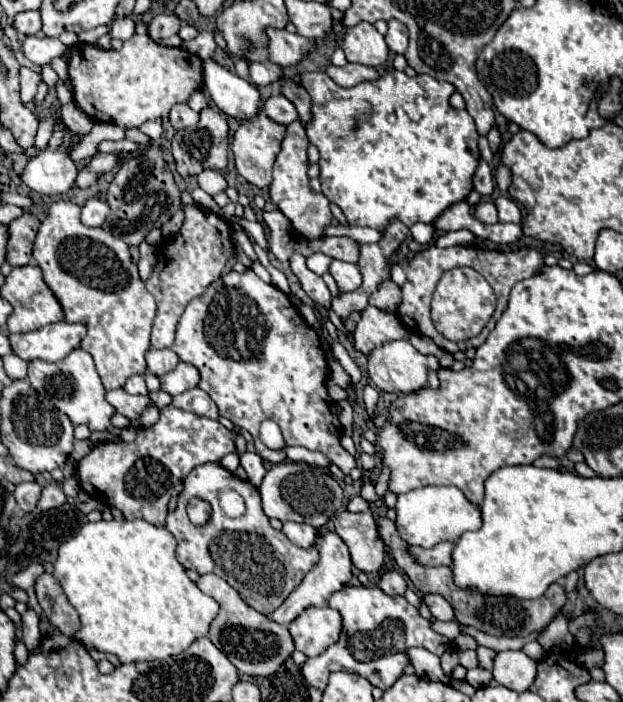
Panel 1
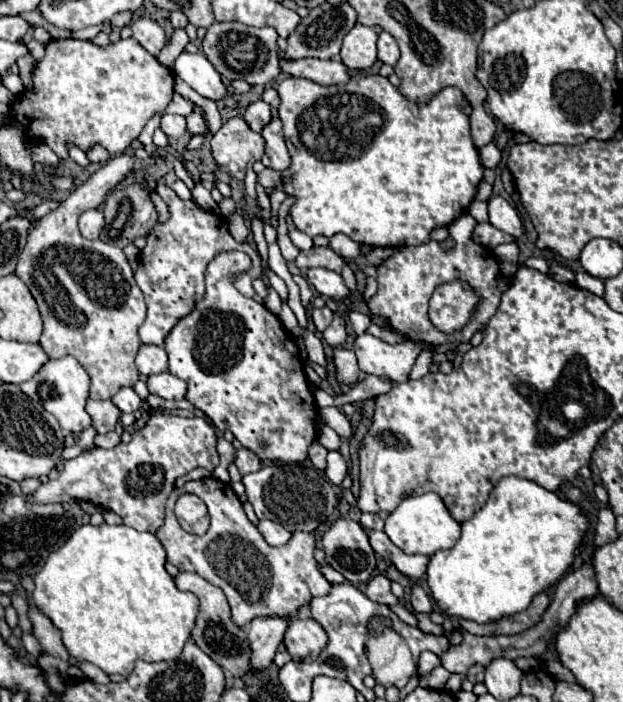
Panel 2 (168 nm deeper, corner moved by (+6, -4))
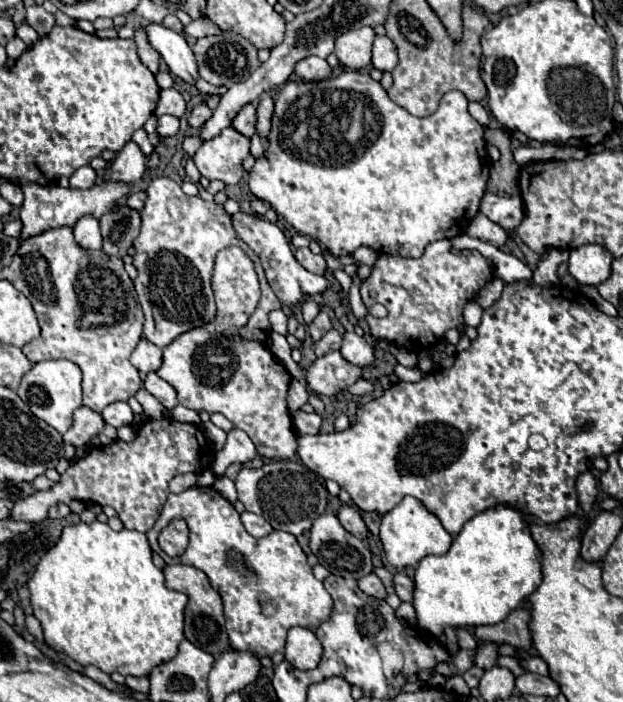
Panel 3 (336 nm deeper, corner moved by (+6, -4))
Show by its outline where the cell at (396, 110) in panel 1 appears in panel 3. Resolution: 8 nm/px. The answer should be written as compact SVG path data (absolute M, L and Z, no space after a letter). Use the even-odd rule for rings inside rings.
M342 72L340 76L320 80L320 82L286 82L278 94L276 110L272 118L272 132L268 136L268 150L264 158L256 160L254 168L250 170L250 190L260 200L266 200L276 214L284 216L300 234L308 234L310 238L318 240L322 248L328 248L334 256L346 256L352 254L358 246L370 246L376 252L396 254L396 256L422 256L426 244L440 238L452 238L458 234L464 234L466 224L478 214L480 200L486 192L488 182L488 170L490 170L490 158L486 156L484 146L484 126L480 126L468 112L468 100L462 92L450 90L442 96L440 106L434 114L426 118L412 116L402 106L394 104L380 82L372 80L370 74L358 74L358 72Z

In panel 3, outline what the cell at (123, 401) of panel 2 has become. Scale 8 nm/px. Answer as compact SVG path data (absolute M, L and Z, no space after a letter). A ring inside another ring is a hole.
M114 402L114 404L110 404L110 406L106 406L106 408L102 410L102 418L104 418L108 424L112 424L114 428L120 428L120 426L124 426L124 424L132 424L134 412L132 412L132 408L128 406L128 402Z

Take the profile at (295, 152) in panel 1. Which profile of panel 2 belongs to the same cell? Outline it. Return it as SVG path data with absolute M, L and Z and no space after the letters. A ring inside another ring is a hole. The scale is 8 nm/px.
M272 118L270 124L262 130L262 138L266 140L266 152L262 156L262 164L274 170L286 170L290 166L290 154L282 136L282 122L280 118Z

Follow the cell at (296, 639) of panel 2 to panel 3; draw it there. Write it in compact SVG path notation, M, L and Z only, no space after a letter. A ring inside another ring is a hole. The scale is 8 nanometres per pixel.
M290 628L286 638L286 660L298 670L314 670L322 660L322 642L308 628Z

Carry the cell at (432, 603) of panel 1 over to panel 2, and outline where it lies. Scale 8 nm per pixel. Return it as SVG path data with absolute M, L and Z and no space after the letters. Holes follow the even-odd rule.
M414 584L410 588L410 596L412 596L410 604L414 606L414 610L418 610L418 612L432 612L432 600L430 600L430 596L426 594L426 590L422 586Z

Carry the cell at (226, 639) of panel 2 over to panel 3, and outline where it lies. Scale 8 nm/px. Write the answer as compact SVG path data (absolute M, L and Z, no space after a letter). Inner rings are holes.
M170 564L170 566L164 568L164 576L166 576L166 588L182 592L182 594L188 596L186 620L184 620L184 624L186 624L184 626L186 640L190 640L194 646L198 646L204 652L210 652L214 658L218 658L230 646L230 638L228 638L226 628L224 628L224 614L222 614L222 598L220 598L220 594L210 586L208 576L202 570L194 568L194 566Z

